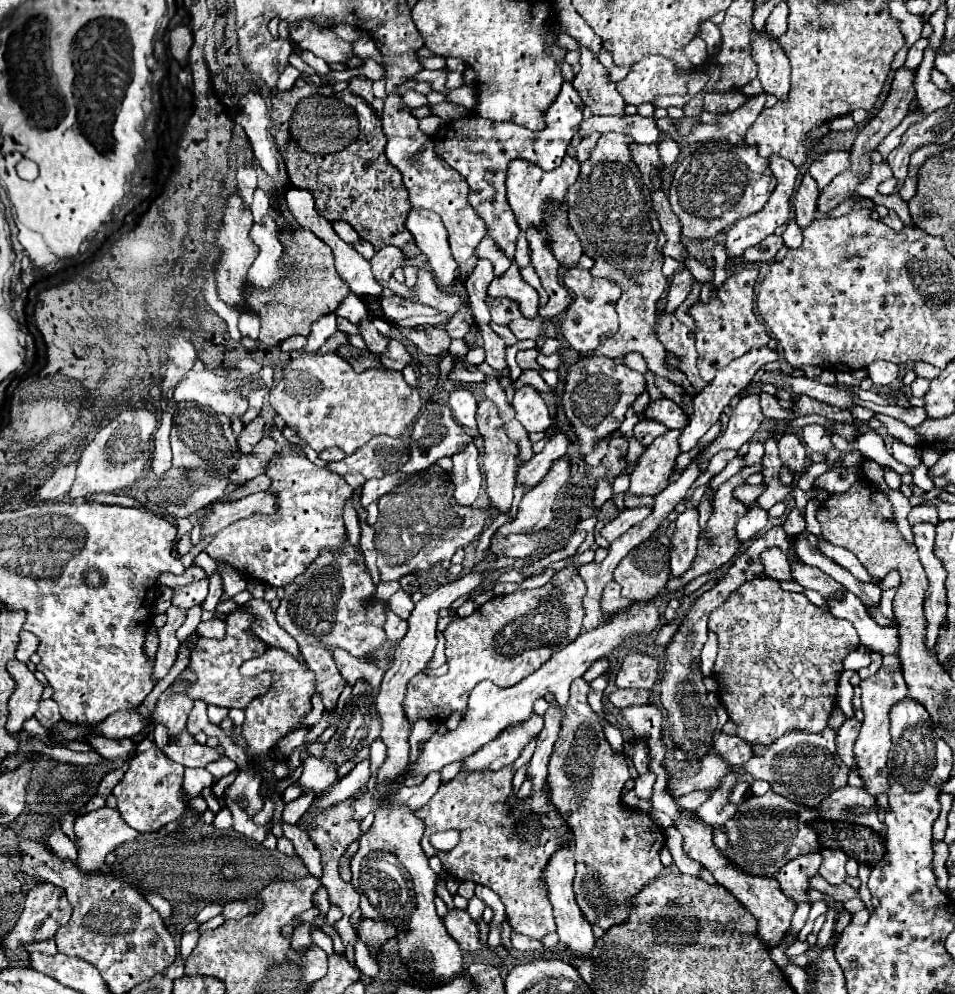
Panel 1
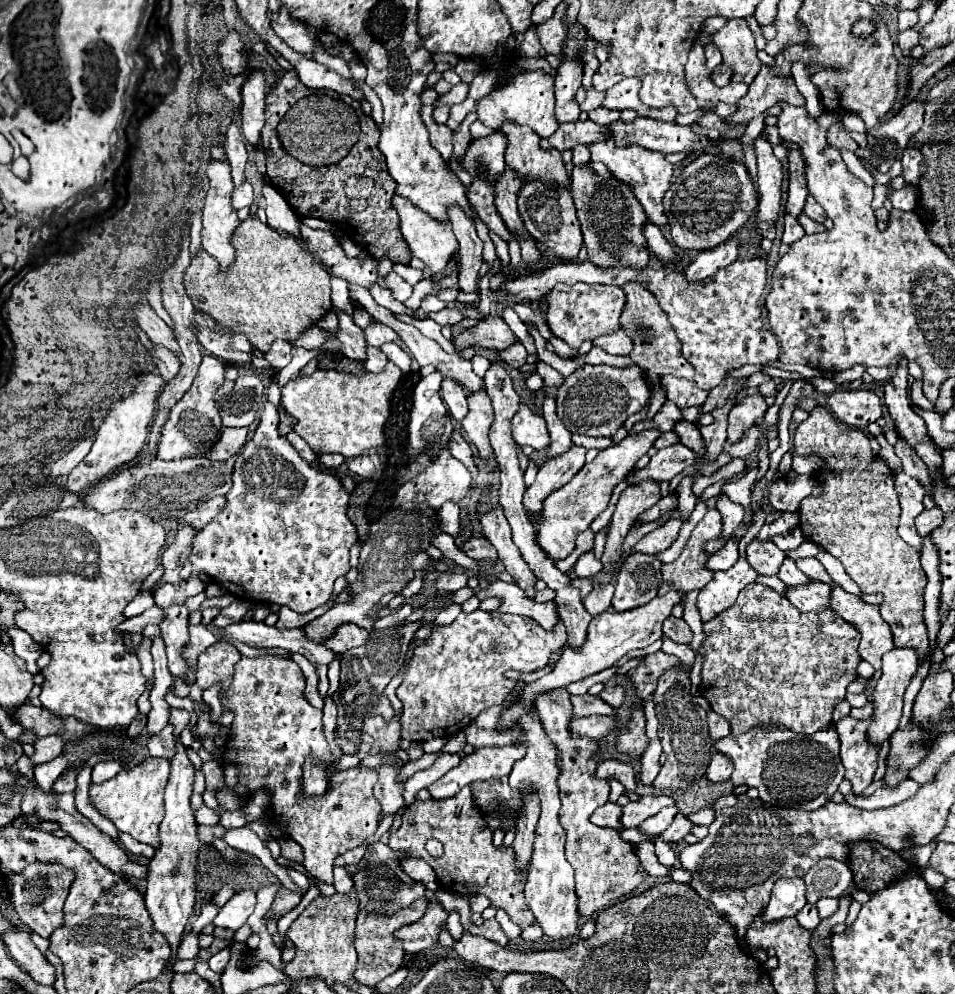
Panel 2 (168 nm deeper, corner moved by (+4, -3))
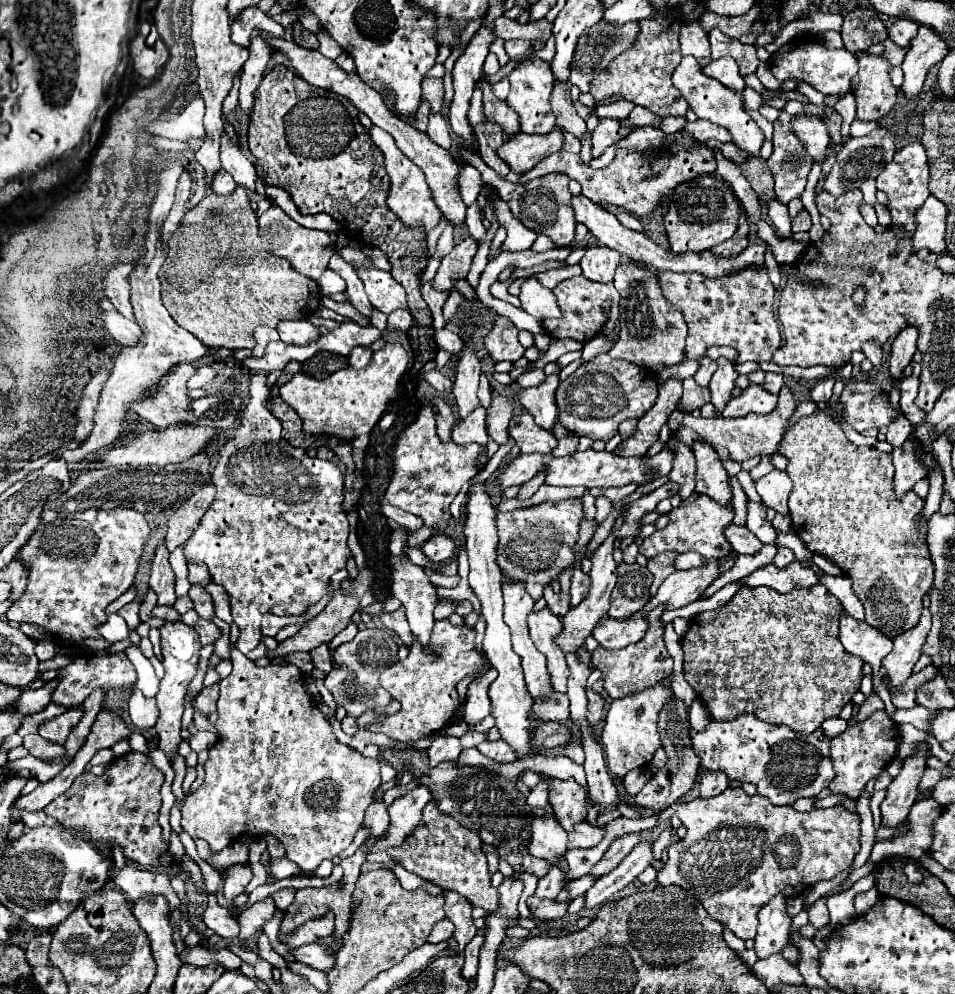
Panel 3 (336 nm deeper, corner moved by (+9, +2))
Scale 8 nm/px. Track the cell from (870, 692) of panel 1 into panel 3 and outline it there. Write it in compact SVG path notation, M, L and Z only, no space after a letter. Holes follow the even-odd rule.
M925 607L919 623L913 629L893 639L893 651L883 659L883 669L889 687L897 689L909 679L909 675L913 673L913 665L921 655L921 645L925 643L929 627L931 627L931 615L929 609Z

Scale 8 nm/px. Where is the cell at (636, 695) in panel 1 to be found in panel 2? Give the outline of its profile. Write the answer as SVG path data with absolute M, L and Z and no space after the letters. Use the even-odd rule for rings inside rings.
M572 696L572 716L592 716L592 714L608 714L614 716L614 708L610 708L608 704L602 704L598 700L598 696Z

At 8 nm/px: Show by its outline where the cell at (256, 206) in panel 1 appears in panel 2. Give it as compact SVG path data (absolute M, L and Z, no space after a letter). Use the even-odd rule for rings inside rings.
M242 182L238 188L234 188L234 192L232 192L232 206L236 210L250 208L252 202L254 202L254 194L252 194L252 186L248 182Z

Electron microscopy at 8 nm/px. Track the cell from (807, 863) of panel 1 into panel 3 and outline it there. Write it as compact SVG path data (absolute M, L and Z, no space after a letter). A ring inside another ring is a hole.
M777 895L759 911L759 927L755 937L755 951L765 959L781 951L789 943L791 915L787 913L787 897Z

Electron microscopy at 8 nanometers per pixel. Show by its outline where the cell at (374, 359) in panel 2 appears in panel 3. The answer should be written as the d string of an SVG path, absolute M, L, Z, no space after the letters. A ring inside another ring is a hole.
M355 347L349 355L349 365L355 369L363 369L371 363L373 359L373 349L371 347Z

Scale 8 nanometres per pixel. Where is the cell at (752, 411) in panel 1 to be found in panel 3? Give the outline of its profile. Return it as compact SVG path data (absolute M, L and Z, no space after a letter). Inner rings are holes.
M749 385L739 397L733 397L725 411L723 411L723 417L731 419L731 417L745 417L749 413L759 413L759 415L765 415L765 413L771 413L777 405L777 395L771 395L767 393L761 385Z

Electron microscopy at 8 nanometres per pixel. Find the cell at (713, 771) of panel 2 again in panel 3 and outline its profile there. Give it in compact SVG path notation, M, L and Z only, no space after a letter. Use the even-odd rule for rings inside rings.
M701 771L699 775L699 791L701 797L719 795L729 787L729 779L723 771Z

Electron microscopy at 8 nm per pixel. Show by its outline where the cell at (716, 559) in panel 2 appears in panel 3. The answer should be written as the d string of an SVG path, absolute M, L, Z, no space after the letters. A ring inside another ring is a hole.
M681 553L675 559L675 567L677 569L693 569L693 567L699 567L703 561L705 561L705 557L699 557L697 553Z

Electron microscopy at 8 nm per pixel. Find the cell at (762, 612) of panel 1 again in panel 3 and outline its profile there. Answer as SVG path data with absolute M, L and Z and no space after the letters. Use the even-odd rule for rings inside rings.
M817 583L811 589L793 589L789 593L777 593L769 587L741 587L731 601L727 601L723 607L715 609L715 611L705 611L695 615L689 621L689 631L683 635L681 639L681 647L685 651L685 661L683 661L683 671L685 671L685 679L687 683L695 689L697 697L707 705L711 717L715 721L731 721L741 713L755 713L759 719L767 721L767 723L777 723L777 725L789 725L793 731L799 733L813 733L825 719L829 717L837 717L841 707L851 701L851 695L859 689L859 683L863 679L861 667L863 661L857 659L855 655L849 655L845 651L845 647L839 641L839 613L841 613L841 603L835 595L831 595L825 585Z

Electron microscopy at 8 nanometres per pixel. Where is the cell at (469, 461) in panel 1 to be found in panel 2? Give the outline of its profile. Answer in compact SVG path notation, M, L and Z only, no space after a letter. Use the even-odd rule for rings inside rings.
M458 430L452 432L452 438L448 442L448 450L454 458L458 458L462 464L466 464L466 468L470 468L472 476L478 474L478 470L474 468L474 462L472 462L472 446L468 444L468 440Z

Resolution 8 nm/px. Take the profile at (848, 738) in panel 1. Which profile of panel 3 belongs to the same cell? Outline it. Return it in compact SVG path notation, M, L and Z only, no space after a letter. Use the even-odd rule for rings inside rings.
M875 711L865 721L849 725L841 735L831 739L831 759L837 775L831 781L829 789L833 793L845 793L847 797L857 799L867 781L877 777L895 759L897 739L899 727L887 717L885 711Z

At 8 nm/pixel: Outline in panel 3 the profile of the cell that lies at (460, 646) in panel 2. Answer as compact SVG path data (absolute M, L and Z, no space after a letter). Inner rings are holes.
M439 619L435 621L427 651L421 649L421 643L415 639L407 659L397 661L381 673L381 685L393 695L393 699L401 701L401 709L395 715L389 715L383 723L377 723L377 715L367 711L357 717L357 723L361 729L371 725L373 731L381 731L397 741L417 741L423 735L441 731L451 725L451 719L463 705L455 685L465 677L481 677L483 667L489 667L489 659L475 647L475 627L467 623L453 625L449 619Z

